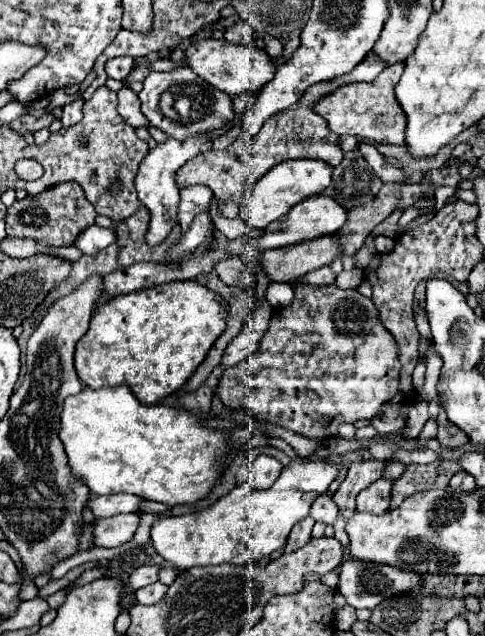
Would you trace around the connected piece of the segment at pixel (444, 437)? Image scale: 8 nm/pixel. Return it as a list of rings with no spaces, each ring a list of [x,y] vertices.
[[[444,409],[440,410],[438,414],[438,442],[444,446],[444,448],[456,448],[456,446],[464,446],[468,444],[468,436],[448,420]]]

